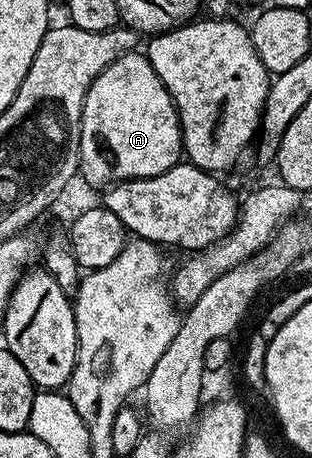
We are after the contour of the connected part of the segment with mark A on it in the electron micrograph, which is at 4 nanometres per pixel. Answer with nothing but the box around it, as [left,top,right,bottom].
[80,54,183,187]

